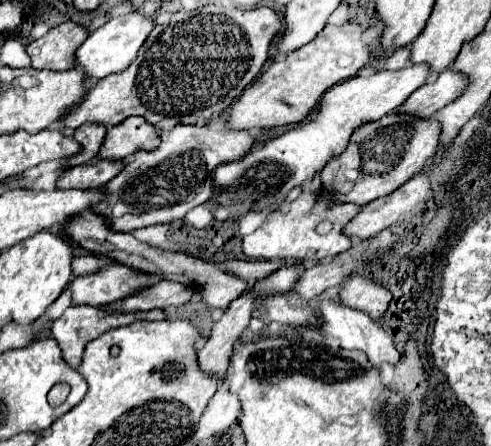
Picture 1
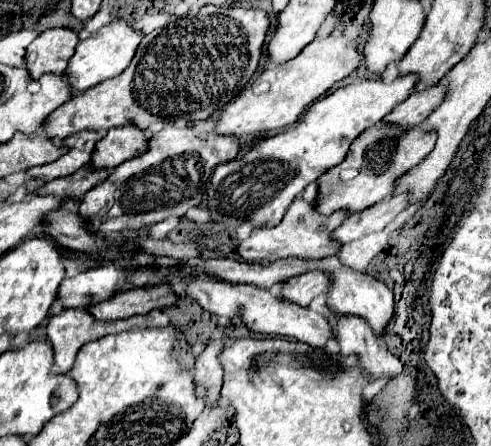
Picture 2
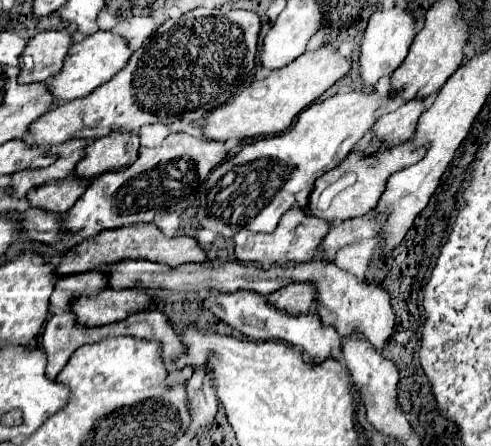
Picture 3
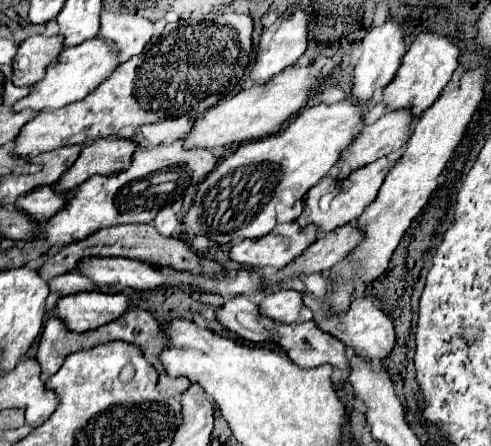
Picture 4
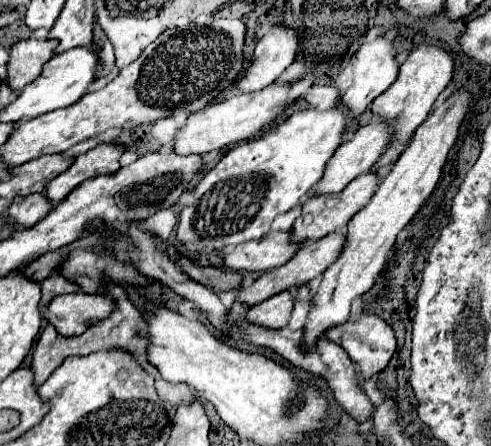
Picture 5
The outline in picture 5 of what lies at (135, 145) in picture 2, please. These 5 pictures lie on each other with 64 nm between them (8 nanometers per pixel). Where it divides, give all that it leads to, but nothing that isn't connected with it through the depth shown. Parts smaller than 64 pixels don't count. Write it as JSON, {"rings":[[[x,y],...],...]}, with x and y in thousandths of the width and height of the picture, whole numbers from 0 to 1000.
{"rings":[[[200,323],[196,332],[179,336],[175,345],[163,345],[151,368],[126,386],[114,404],[106,404],[94,417],[94,439],[110,453],[122,457],[147,422],[155,422],[163,408],[187,395],[208,395],[208,390],[232,390],[244,381],[244,350],[253,345],[248,323]]]}

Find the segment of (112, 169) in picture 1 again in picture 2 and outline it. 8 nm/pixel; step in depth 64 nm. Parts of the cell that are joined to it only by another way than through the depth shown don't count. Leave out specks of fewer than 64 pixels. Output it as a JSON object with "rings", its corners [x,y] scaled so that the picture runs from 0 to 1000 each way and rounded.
{"rings":[[[171,372],[163,381],[155,381],[147,395],[126,395],[114,399],[106,408],[98,408],[86,426],[86,435],[110,435],[118,444],[130,439],[171,439],[179,426],[187,426],[191,417],[200,417],[204,408],[212,408],[224,395],[224,381],[216,377],[187,377],[187,372]]]}

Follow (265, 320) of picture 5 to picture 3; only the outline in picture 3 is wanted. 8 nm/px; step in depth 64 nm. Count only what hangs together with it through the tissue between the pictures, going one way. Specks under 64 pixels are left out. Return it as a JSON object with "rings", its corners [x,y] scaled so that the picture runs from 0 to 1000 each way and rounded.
{"rings":[[[595,632],[546,664],[550,682],[591,704],[627,700],[644,673],[644,641],[635,632]]]}

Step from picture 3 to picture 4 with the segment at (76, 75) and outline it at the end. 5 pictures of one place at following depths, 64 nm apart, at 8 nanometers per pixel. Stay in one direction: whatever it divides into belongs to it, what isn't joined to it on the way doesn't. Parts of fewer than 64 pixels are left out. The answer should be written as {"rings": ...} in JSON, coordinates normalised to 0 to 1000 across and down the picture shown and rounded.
{"rings":[[[196,81],[187,90],[175,90],[175,94],[159,99],[159,103],[134,108],[122,121],[118,139],[98,152],[94,170],[65,193],[65,206],[53,220],[45,220],[29,238],[29,247],[65,242],[65,247],[81,251],[81,247],[94,247],[94,242],[126,242],[126,238],[134,238],[143,229],[171,224],[200,188],[208,188],[232,161],[232,152],[240,143],[244,143],[244,135],[240,135],[240,103],[224,85]]]}

